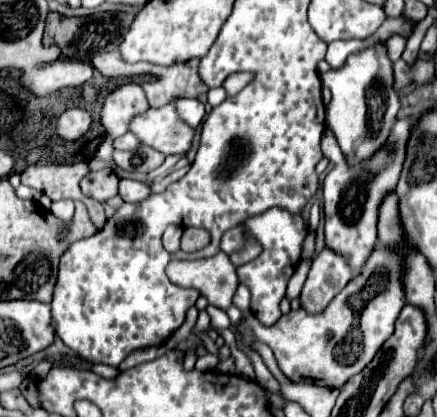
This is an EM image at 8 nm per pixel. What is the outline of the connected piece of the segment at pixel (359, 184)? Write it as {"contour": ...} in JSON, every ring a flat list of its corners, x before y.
{"contour":[[412,115,406,119,396,121,392,127,386,143,378,153,374,153,370,159,350,165,330,129,322,135,322,153,330,163,334,163,334,169,326,175,322,193,324,193,324,217,326,217,326,245,334,245,334,249,340,249,340,253,346,253,350,257,350,265,354,273,360,271,366,257,370,255,370,249,376,245,376,223,378,223,378,209,384,201,384,197,394,191,404,159,406,159,406,145,412,133,412,125,420,119,420,115]]}

